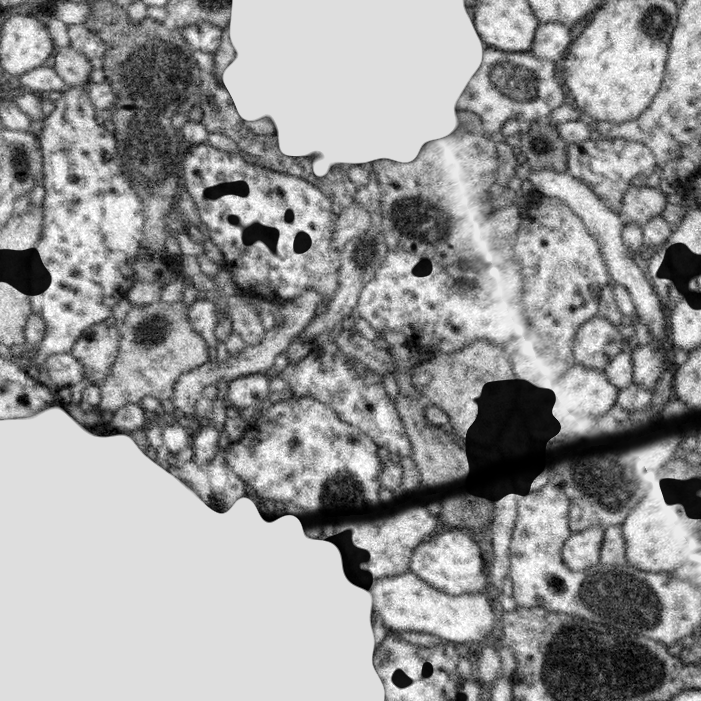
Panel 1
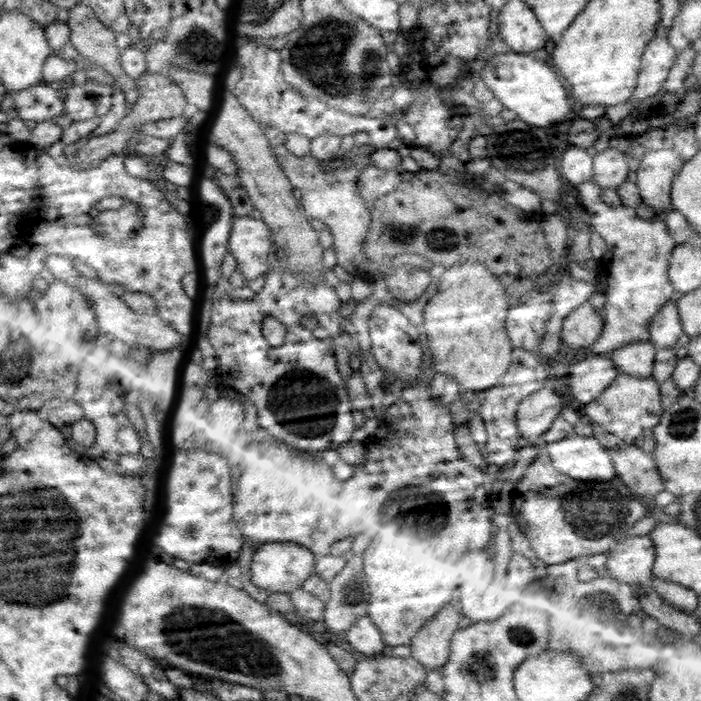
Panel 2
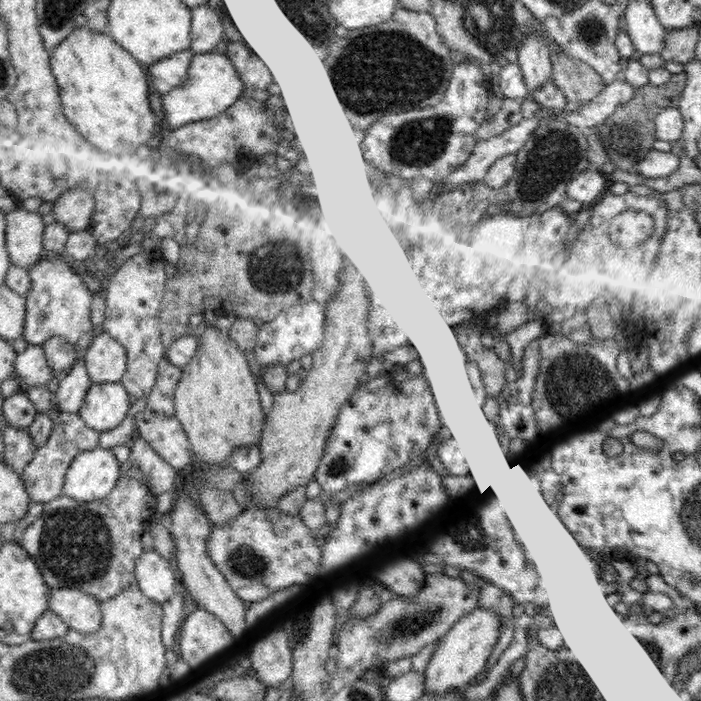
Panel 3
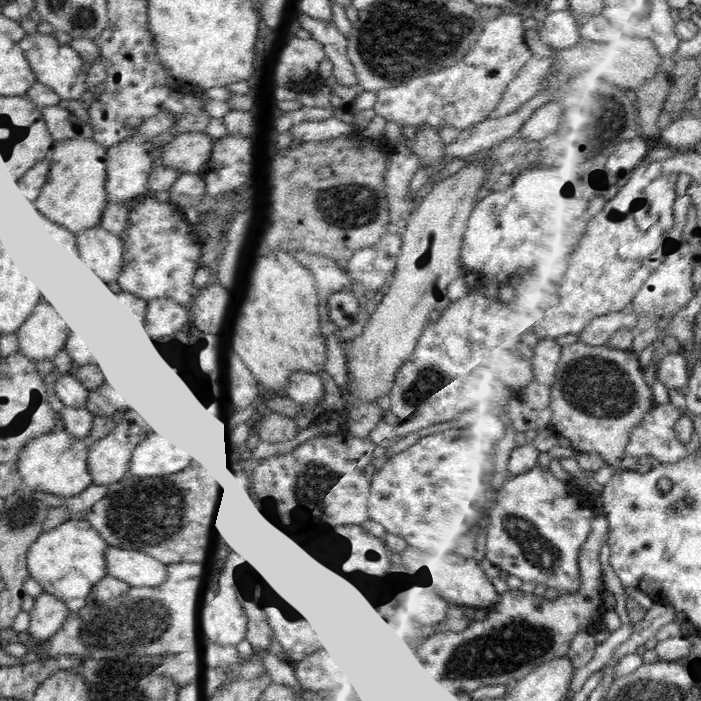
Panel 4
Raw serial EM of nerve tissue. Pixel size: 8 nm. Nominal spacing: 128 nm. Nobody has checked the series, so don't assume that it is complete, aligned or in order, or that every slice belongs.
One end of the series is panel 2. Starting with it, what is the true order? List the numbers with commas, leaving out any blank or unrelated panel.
2, 4, 3, 1

